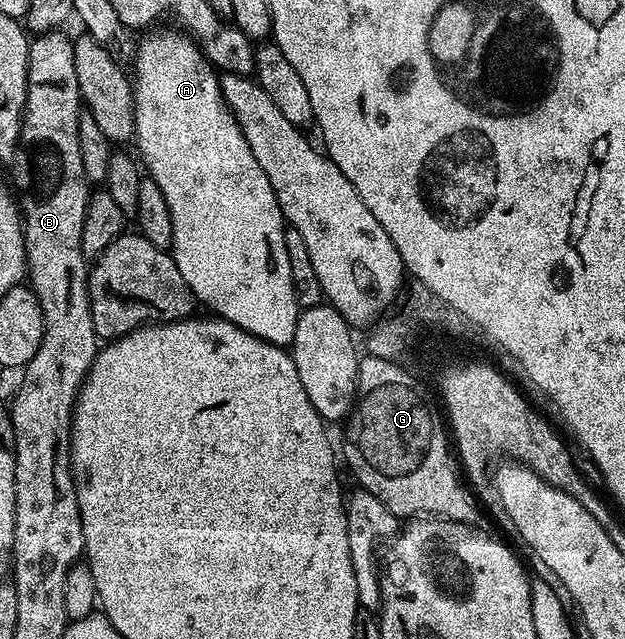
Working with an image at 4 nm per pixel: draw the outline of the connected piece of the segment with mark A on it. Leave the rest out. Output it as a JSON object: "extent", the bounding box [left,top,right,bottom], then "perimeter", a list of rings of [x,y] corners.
{"extent":[133,32,301,346],"perimeter":[[[155,32],[140,42],[139,53],[135,56],[135,76],[133,75],[133,101],[135,103],[133,140],[134,143],[139,143],[139,152],[143,155],[141,164],[146,175],[157,181],[161,194],[169,206],[169,214],[173,222],[170,251],[175,257],[177,270],[181,270],[181,278],[185,278],[185,282],[191,288],[192,296],[196,301],[203,303],[204,300],[211,307],[208,309],[214,315],[227,320],[230,324],[236,324],[238,328],[246,328],[249,334],[267,340],[271,344],[289,346],[293,342],[293,334],[301,309],[293,290],[289,254],[285,250],[283,213],[279,211],[279,203],[275,197],[273,186],[269,186],[269,178],[265,178],[265,170],[261,170],[261,166],[257,166],[257,158],[253,158],[253,150],[249,150],[249,142],[245,142],[239,123],[236,122],[234,114],[223,100],[223,92],[219,89],[220,77],[217,75],[216,69],[204,55],[198,43],[190,35],[187,36],[182,36],[179,32]]]}

